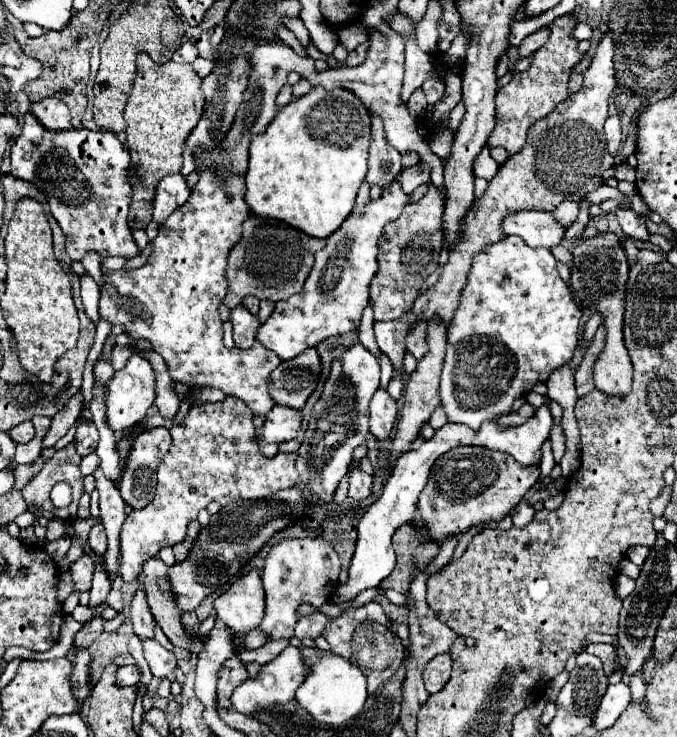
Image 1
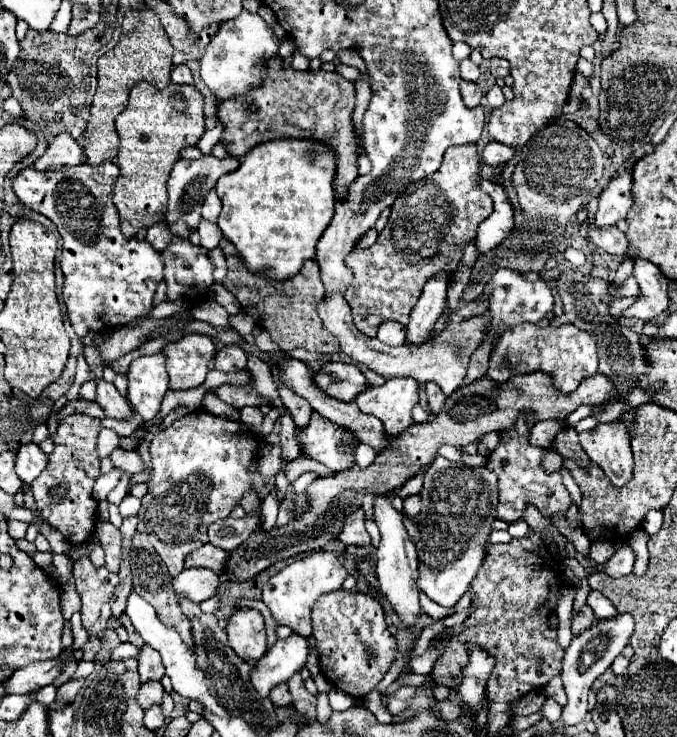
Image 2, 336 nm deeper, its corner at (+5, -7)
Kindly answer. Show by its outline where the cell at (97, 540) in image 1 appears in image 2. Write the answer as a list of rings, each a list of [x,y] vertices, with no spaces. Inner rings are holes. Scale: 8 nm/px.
[[[98,521],[96,523],[96,537],[100,539],[104,551],[106,551],[106,567],[110,573],[118,573],[120,567],[120,547],[122,547],[122,535],[120,531],[108,523]]]

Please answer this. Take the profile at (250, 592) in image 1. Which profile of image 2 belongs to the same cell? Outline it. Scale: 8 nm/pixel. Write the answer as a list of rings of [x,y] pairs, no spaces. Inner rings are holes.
[[[236,609],[228,619],[230,647],[244,661],[258,661],[266,653],[266,629],[264,619],[256,609]]]

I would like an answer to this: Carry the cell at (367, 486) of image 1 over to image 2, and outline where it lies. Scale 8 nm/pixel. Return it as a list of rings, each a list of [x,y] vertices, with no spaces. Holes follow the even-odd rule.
[[[358,509],[358,511],[354,511],[352,515],[346,517],[342,533],[338,535],[338,539],[344,545],[356,545],[356,547],[370,545],[370,535],[364,527],[364,511],[362,509]]]

